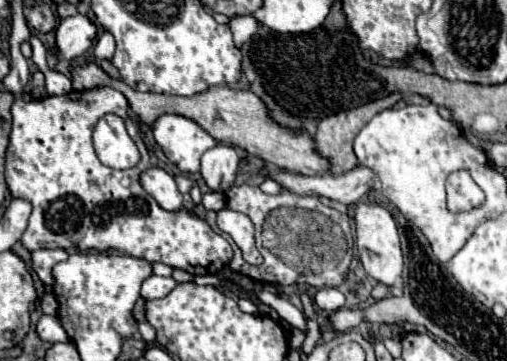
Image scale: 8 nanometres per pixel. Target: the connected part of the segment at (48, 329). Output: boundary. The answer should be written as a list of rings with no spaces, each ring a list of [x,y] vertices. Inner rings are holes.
[[[43,315],[37,325],[37,335],[43,339],[43,341],[49,341],[49,343],[57,343],[57,341],[69,341],[65,331],[61,331],[61,323],[57,323],[57,317],[51,317],[51,315]]]

